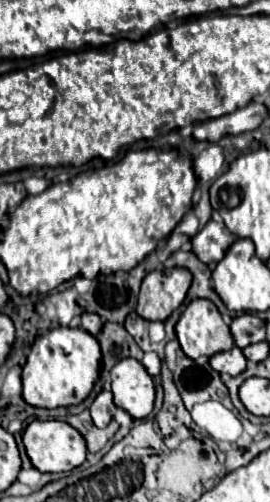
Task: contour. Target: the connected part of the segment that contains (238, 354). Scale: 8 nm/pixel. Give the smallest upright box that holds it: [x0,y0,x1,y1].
[209,347,247,375]

